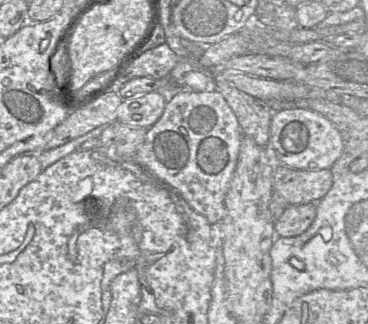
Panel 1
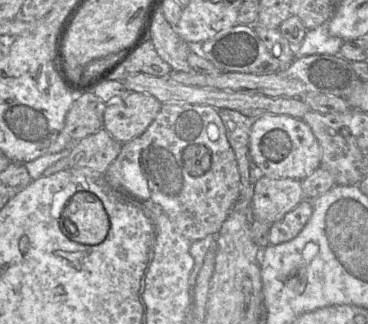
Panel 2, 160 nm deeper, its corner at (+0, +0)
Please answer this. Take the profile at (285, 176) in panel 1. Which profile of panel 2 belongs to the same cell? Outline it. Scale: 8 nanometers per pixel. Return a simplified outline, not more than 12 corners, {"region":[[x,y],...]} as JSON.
{"region":[[260,176],[252,221],[274,224],[305,200],[301,180]]}

